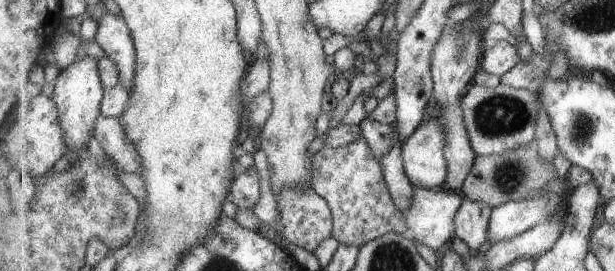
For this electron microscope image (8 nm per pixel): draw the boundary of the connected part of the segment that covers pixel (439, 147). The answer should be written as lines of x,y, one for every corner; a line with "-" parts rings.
436,116
419,126
402,147
406,173
416,188
429,190
444,188
449,166
445,156
446,140
447,133
443,128
441,117

